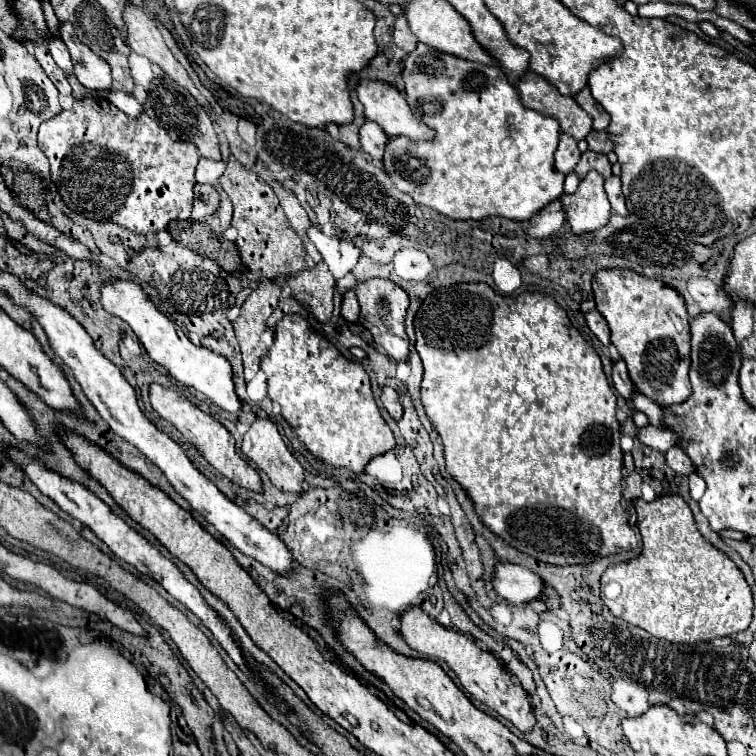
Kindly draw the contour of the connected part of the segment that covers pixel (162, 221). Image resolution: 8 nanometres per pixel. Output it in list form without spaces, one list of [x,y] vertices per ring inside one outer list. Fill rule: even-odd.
[[[102,97],[76,99],[72,109],[62,111],[54,119],[40,125],[38,145],[50,161],[52,181],[56,183],[60,197],[76,213],[96,221],[118,223],[134,233],[154,233],[166,229],[170,221],[188,219],[192,213],[192,187],[196,183],[194,169],[200,155],[192,143],[172,141],[148,115],[130,117]],[[96,181],[112,181],[112,190],[96,194]]]

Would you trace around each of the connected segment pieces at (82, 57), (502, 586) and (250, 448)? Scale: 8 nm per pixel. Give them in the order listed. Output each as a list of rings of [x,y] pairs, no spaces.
[[[60,23],[60,39],[68,47],[72,55],[72,65],[74,65],[74,77],[92,91],[104,91],[110,89],[112,75],[110,67],[104,59],[94,55],[92,49],[88,49],[82,41],[78,41],[74,27],[70,23]]]
[[[498,563],[494,571],[494,589],[510,603],[528,603],[544,593],[544,581],[528,567],[514,563]]]
[[[256,419],[250,429],[244,433],[244,439],[242,439],[242,453],[258,467],[262,469],[270,481],[282,489],[282,491],[288,491],[288,493],[300,493],[302,491],[302,481],[304,481],[304,469],[302,465],[294,459],[294,455],[286,449],[280,433],[278,433],[278,427],[274,421],[270,419]]]

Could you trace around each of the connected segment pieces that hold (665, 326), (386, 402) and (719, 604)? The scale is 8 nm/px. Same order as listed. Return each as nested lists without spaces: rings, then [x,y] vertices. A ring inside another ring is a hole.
[[[602,269],[592,279],[594,301],[608,321],[610,341],[626,361],[636,389],[662,407],[682,403],[690,395],[690,327],[686,303],[678,291],[632,269]]]
[[[384,387],[382,389],[382,395],[380,395],[380,401],[382,401],[384,409],[390,413],[390,417],[394,417],[396,421],[402,417],[402,405],[400,405],[400,399],[398,399],[396,389]]]
[[[662,495],[650,503],[644,499],[634,499],[634,507],[638,513],[638,529],[644,547],[636,559],[616,563],[602,575],[604,587],[600,595],[612,615],[672,643],[698,643],[744,631],[752,621],[750,587],[734,561],[700,535],[686,501],[680,499],[680,495]]]

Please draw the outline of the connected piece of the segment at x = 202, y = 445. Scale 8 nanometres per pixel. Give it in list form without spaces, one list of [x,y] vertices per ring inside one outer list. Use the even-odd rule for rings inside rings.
[[[152,383],[150,385],[150,403],[152,407],[166,419],[170,421],[200,453],[202,457],[214,467],[218,469],[224,477],[228,477],[232,483],[244,487],[244,489],[250,489],[250,491],[256,491],[256,493],[262,493],[262,481],[260,481],[260,475],[254,467],[250,467],[238,453],[236,453],[236,447],[234,447],[234,437],[230,435],[230,431],[218,423],[212,415],[200,411],[196,405],[192,405],[186,397],[178,395],[176,391],[170,391],[158,383]]]

